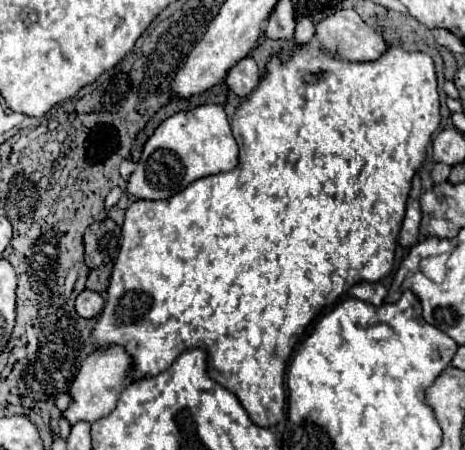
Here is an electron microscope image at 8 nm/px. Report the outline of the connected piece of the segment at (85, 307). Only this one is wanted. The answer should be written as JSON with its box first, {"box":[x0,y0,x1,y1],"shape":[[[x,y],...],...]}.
{"box":[76,290,104,318],"shape":[[[84,290],[78,298],[76,298],[76,312],[82,318],[94,318],[102,312],[104,308],[104,298],[98,292],[92,290]]]}

